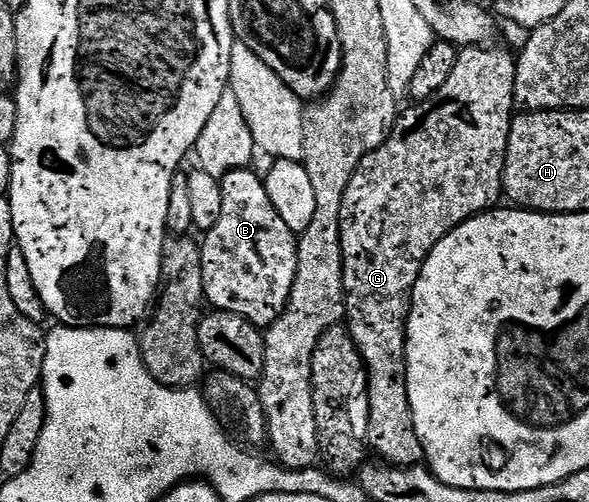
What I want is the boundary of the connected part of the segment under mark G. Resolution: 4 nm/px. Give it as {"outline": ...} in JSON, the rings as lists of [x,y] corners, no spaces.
{"outline":[[[469,45],[459,50],[454,71],[450,71],[442,91],[413,104],[413,109],[405,113],[403,110],[397,116],[392,134],[382,147],[362,159],[342,199],[340,238],[344,260],[346,328],[368,372],[368,448],[380,456],[377,458],[381,462],[391,466],[424,461],[424,448],[418,439],[418,431],[414,431],[406,387],[408,310],[412,307],[412,292],[420,278],[424,260],[450,231],[480,213],[489,212],[499,202],[496,200],[501,200],[504,191],[504,156],[508,150],[516,105],[516,57],[504,49],[492,48]]]}

